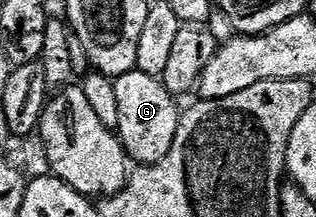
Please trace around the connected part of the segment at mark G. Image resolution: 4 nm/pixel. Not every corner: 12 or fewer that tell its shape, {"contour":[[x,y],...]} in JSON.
{"contour":[[114,77],[117,135],[139,166],[161,162],[181,108],[160,77]]}

